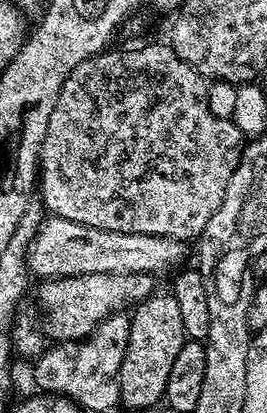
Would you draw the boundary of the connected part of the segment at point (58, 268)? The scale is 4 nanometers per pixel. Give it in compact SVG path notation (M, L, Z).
M49 215L42 220L35 239L29 245L27 264L30 274L37 279L96 273L159 275L159 272L176 265L177 257L174 253L182 245L181 241L173 237L103 231L75 223L71 219Z

